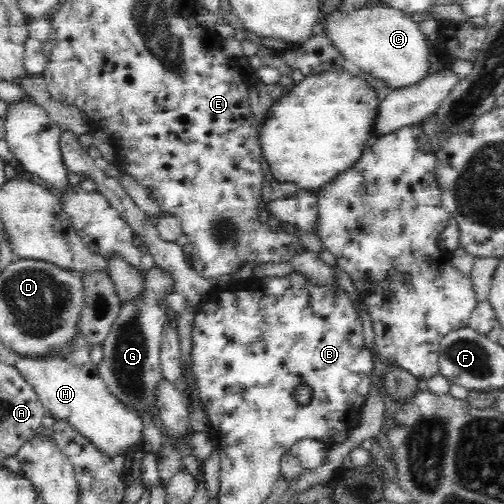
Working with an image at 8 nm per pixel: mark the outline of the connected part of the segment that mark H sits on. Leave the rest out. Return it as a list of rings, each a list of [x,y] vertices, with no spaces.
[[[82,336],[75,340],[73,351],[63,359],[12,356],[11,361],[36,391],[48,415],[66,421],[104,456],[113,459],[118,455],[126,456],[130,451],[136,452],[141,449],[138,442],[142,438],[143,420],[110,393],[90,353]]]

